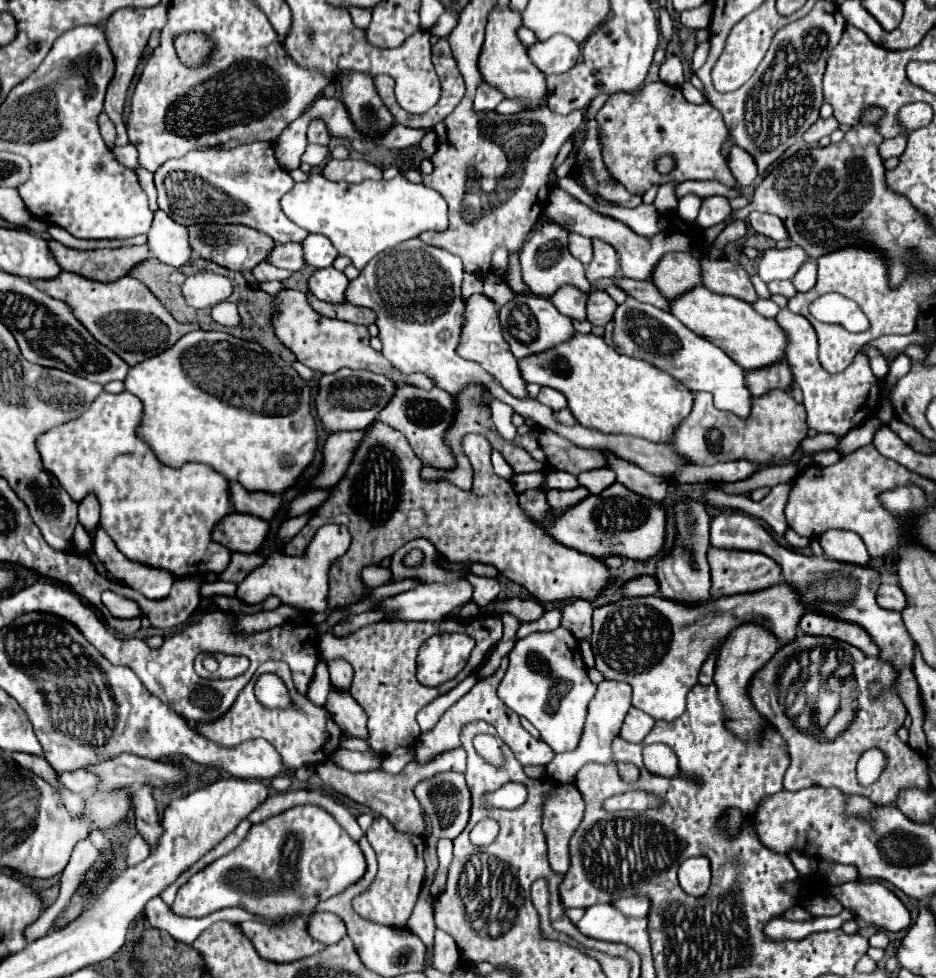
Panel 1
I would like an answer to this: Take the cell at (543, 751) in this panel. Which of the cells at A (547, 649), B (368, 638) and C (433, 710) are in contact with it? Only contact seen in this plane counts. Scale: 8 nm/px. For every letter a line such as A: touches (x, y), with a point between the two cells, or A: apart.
A: touches (499, 685)
B: touches (417, 739)
C: touches (449, 707)

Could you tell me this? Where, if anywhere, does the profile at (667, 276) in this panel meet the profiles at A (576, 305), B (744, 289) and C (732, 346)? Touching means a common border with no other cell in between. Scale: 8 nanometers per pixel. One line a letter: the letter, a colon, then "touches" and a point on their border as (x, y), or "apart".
A: apart
B: touches (701, 271)
C: touches (687, 291)

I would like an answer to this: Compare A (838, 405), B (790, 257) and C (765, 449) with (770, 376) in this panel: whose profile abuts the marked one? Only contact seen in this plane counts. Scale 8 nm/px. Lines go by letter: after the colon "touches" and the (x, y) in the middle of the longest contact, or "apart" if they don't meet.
A: touches (790, 370)
B: apart
C: touches (770, 391)

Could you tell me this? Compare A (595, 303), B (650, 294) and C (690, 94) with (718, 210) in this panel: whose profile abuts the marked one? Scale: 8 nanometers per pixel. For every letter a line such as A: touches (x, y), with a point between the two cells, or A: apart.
A: apart
B: apart
C: apart

